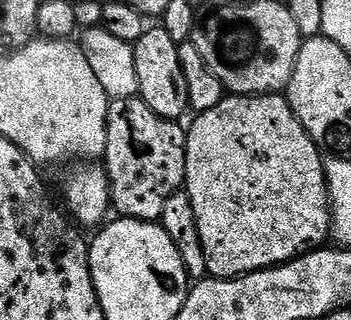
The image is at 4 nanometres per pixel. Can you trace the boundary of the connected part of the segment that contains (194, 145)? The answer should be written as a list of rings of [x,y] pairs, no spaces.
[[[285,94],[277,95],[230,95],[222,99],[216,109],[195,114],[193,116],[194,124],[189,124],[186,132],[186,181],[184,189],[188,197],[192,197],[192,210],[196,213],[196,229],[200,229],[200,245],[204,245],[204,261],[206,262],[207,276],[215,279],[235,279],[237,275],[247,275],[253,271],[262,271],[266,267],[279,267],[282,263],[289,263],[291,259],[296,259],[300,255],[305,255],[308,251],[317,251],[323,246],[332,235],[332,220],[330,217],[330,190],[328,189],[328,180],[326,180],[326,164],[324,162],[323,152],[320,150],[314,138],[304,129],[304,125],[296,117],[296,113],[290,108],[290,103],[286,100]]]

